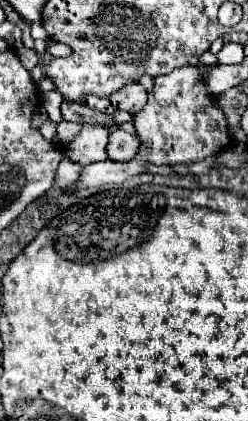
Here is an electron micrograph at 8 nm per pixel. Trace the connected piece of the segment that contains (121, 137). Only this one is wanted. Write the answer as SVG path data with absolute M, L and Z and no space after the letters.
M115 128L109 134L109 142L107 142L107 158L113 162L129 162L135 158L137 148L139 148L139 138L127 134L121 128Z

